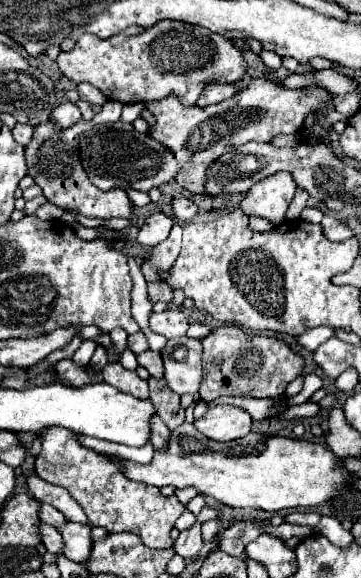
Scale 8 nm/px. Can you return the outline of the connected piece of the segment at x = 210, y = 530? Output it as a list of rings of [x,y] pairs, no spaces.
[[[210,519],[210,521],[202,523],[202,539],[212,541],[216,537],[216,533],[220,531],[220,527],[222,527],[222,521],[218,521],[218,519]]]

